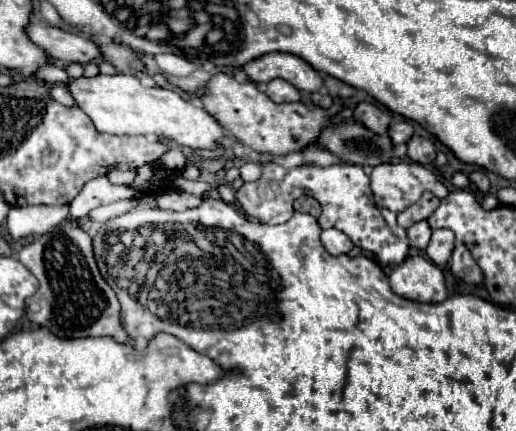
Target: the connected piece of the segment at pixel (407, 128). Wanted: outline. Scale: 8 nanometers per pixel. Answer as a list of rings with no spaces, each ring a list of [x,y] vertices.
[[[402,120],[402,122],[398,122],[398,124],[392,124],[390,130],[388,130],[388,134],[390,134],[390,138],[392,138],[394,144],[406,144],[406,142],[412,138],[414,128],[412,128],[410,122]]]

